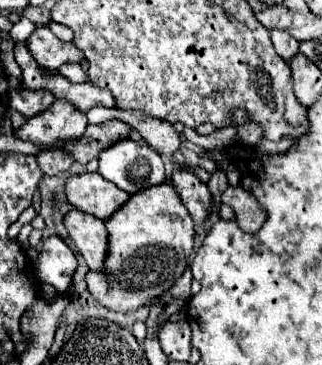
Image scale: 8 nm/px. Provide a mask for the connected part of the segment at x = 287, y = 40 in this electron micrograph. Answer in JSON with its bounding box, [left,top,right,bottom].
[271,30,299,62]

